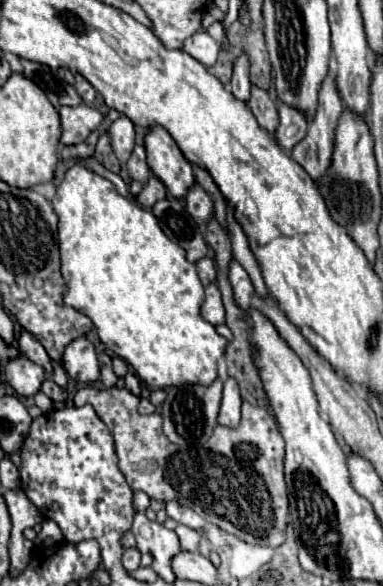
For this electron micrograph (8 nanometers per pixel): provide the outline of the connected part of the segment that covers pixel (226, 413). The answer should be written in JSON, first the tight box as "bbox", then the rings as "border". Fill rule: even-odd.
{"bbox":[219,378,241,428],"border":[[[227,378],[223,386],[223,400],[219,410],[219,424],[235,428],[241,420],[241,390],[235,378]]]}

